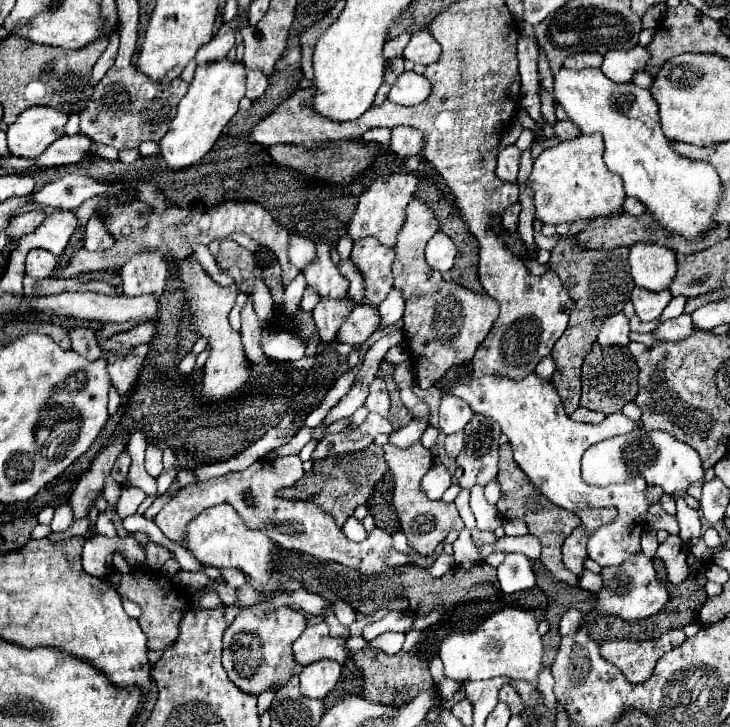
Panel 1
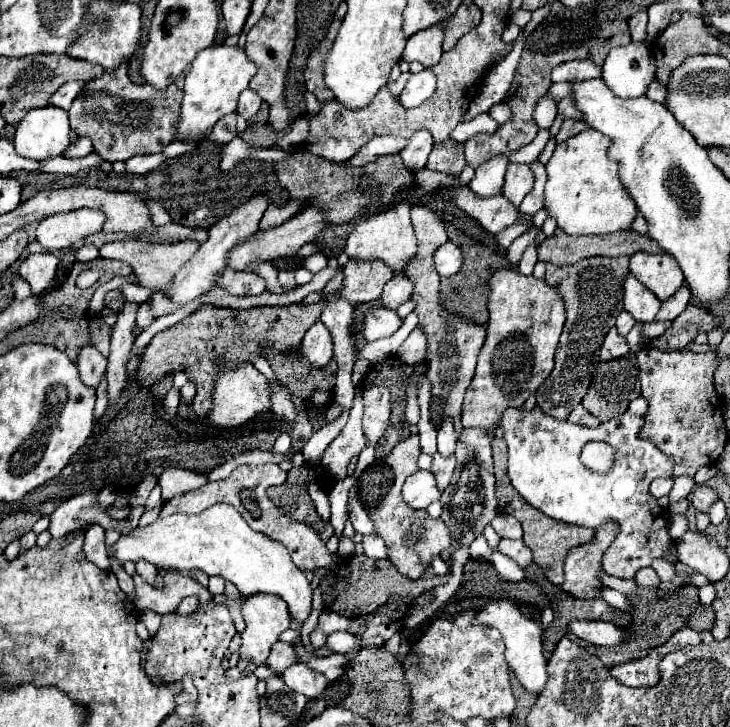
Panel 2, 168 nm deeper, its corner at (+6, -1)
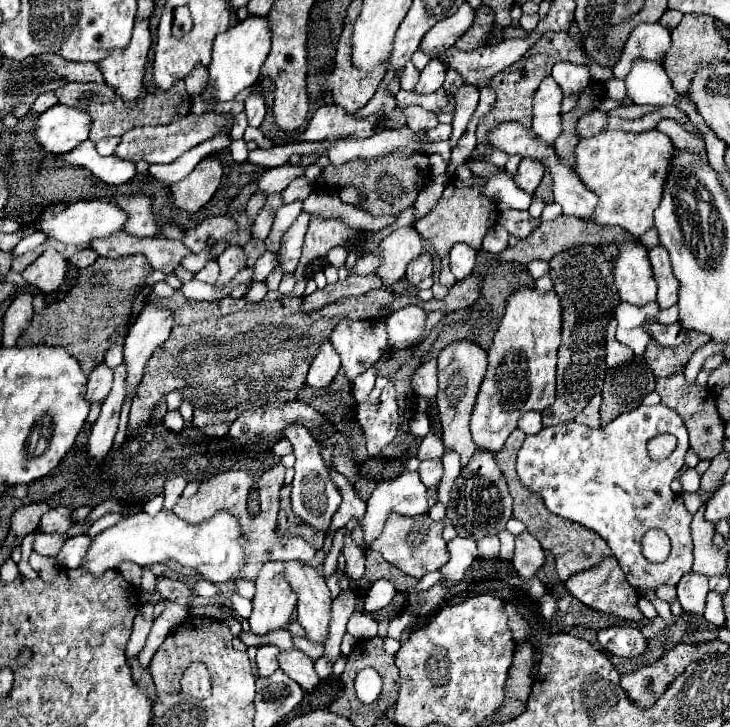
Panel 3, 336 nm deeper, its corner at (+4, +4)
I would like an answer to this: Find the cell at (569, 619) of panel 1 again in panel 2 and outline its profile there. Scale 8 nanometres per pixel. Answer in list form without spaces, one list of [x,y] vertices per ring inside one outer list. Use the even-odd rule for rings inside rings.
[[[573,620],[569,624],[569,632],[591,642],[597,646],[607,646],[607,644],[619,644],[623,640],[623,634],[617,626],[609,622],[593,622],[593,620]]]

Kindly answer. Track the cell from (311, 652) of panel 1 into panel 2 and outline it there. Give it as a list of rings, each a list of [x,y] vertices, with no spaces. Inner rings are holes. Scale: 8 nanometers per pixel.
[[[277,642],[273,648],[271,648],[271,654],[267,658],[267,666],[271,666],[275,672],[285,672],[285,668],[289,668],[291,664],[299,662],[297,658],[297,650],[293,644],[289,642]]]

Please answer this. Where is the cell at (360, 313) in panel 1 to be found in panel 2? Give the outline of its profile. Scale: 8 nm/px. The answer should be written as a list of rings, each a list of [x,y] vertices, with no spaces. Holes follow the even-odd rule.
[[[375,308],[375,310],[369,310],[367,316],[363,318],[361,334],[363,334],[365,342],[371,342],[371,340],[391,336],[399,326],[401,326],[401,318],[397,316],[397,312],[385,310],[385,308]]]

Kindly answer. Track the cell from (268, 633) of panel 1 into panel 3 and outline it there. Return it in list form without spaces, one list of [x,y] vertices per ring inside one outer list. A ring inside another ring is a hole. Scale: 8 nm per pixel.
[[[269,561],[259,571],[255,581],[257,593],[253,597],[253,613],[249,617],[251,631],[265,635],[273,629],[283,629],[297,605],[297,595],[283,579],[283,561]]]

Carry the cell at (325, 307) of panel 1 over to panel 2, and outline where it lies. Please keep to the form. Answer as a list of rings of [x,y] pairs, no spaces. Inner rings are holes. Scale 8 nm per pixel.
[[[317,320],[317,324],[313,324],[309,332],[305,332],[301,348],[303,348],[303,356],[311,362],[311,366],[325,368],[333,356],[333,338],[329,336],[329,328],[325,328]]]

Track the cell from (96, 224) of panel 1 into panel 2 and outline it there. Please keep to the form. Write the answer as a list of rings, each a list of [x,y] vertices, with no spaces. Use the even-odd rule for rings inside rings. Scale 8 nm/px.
[[[83,244],[79,250],[77,250],[77,260],[81,262],[89,262],[93,258],[99,256],[99,250],[93,246],[93,244]]]

